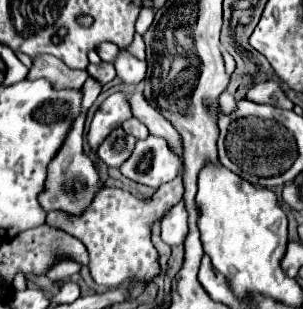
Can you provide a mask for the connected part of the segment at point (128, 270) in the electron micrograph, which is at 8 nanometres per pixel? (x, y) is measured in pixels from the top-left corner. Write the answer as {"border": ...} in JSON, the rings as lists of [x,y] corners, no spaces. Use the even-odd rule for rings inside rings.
{"border":[[[178,175],[170,183],[156,189],[148,199],[136,199],[132,193],[120,187],[102,187],[96,193],[96,199],[88,205],[88,211],[80,215],[64,215],[64,211],[50,211],[46,215],[46,225],[62,229],[78,237],[90,253],[90,275],[94,283],[102,287],[116,289],[124,283],[144,283],[152,281],[160,273],[158,253],[152,245],[152,225],[160,223],[164,215],[182,201],[182,177]]]}

